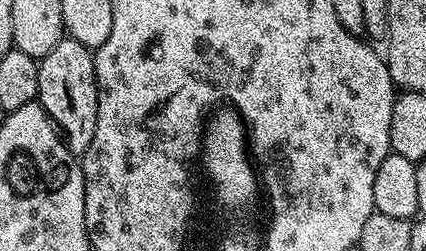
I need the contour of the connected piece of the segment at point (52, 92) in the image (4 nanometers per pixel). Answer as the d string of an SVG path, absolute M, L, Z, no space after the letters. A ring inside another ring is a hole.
M67 37L60 40L45 59L39 60L38 102L44 106L48 118L62 132L63 142L71 155L83 156L85 149L94 141L94 125L98 125L98 89L96 88L96 61L86 45Z

